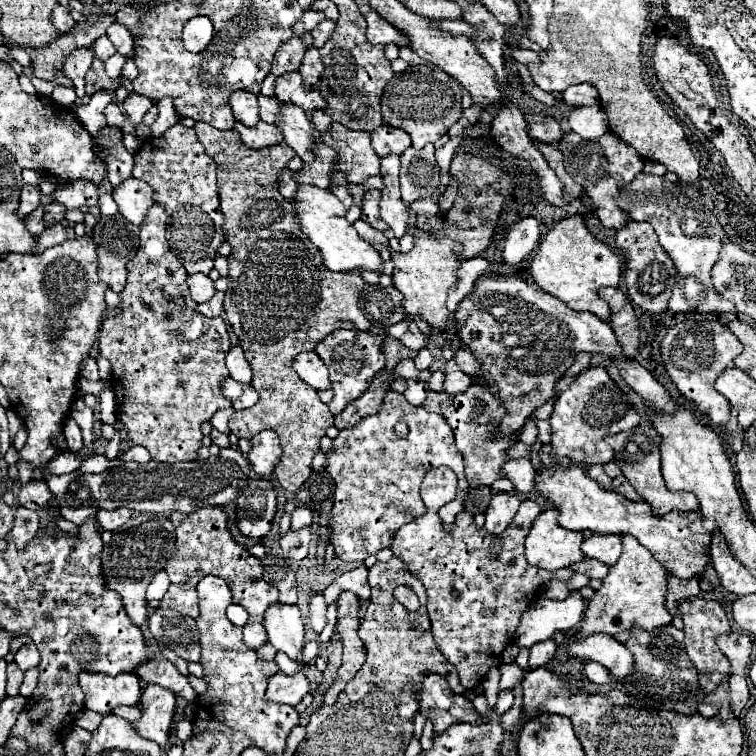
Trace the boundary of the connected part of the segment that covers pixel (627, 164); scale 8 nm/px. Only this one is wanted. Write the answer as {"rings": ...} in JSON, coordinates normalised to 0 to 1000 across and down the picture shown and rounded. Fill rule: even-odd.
{"rings":[[[754,175],[746,180],[741,198],[746,204],[746,220],[749,220],[751,230],[772,246],[775,257],[788,270],[788,280],[791,280],[794,294],[802,302],[812,302],[812,304],[825,302],[833,294],[833,288],[817,272],[817,259],[820,259],[820,251],[828,249],[836,241],[836,235],[841,235],[841,230],[849,228],[852,209],[847,209],[844,201],[833,190],[815,183],[810,175],[799,177],[794,185],[772,185],[765,177]]]}

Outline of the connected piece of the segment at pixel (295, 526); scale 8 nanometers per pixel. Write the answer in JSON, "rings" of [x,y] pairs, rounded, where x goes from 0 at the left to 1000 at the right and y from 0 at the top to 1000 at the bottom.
{"rings":[[[392,672],[386,680],[386,701],[399,701],[413,696],[413,677],[407,672]]]}

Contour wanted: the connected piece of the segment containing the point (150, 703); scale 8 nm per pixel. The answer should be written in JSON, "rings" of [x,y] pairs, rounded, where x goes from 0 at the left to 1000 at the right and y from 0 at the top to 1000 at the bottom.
{"rings":[[[193,907],[185,931],[188,931],[188,950],[175,960],[188,976],[204,979],[214,989],[222,987],[228,955],[233,947],[233,918],[212,907]]]}

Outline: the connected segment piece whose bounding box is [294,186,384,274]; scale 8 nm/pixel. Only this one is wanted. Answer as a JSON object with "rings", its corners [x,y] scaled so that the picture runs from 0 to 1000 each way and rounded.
{"rings":[[[397,246],[397,262],[389,267],[394,288],[397,288],[397,302],[402,310],[426,331],[429,352],[434,352],[439,360],[463,360],[463,357],[487,357],[505,362],[505,339],[495,331],[495,325],[484,317],[479,317],[468,302],[458,291],[458,275],[455,270],[437,254],[421,246]]]}

